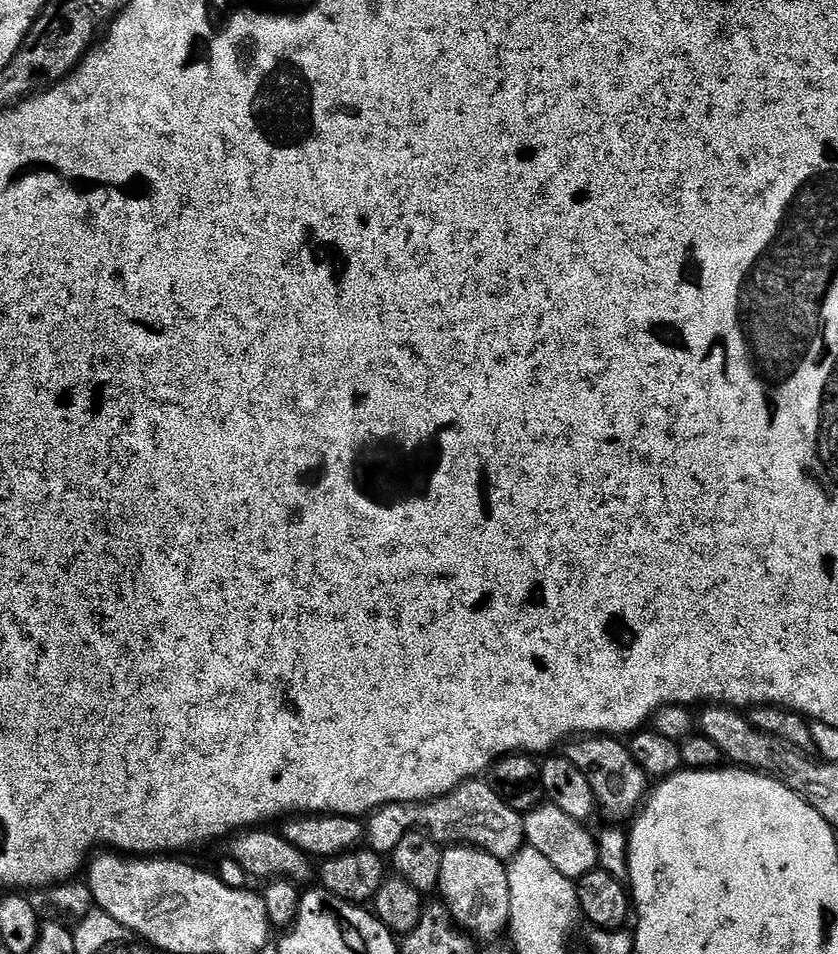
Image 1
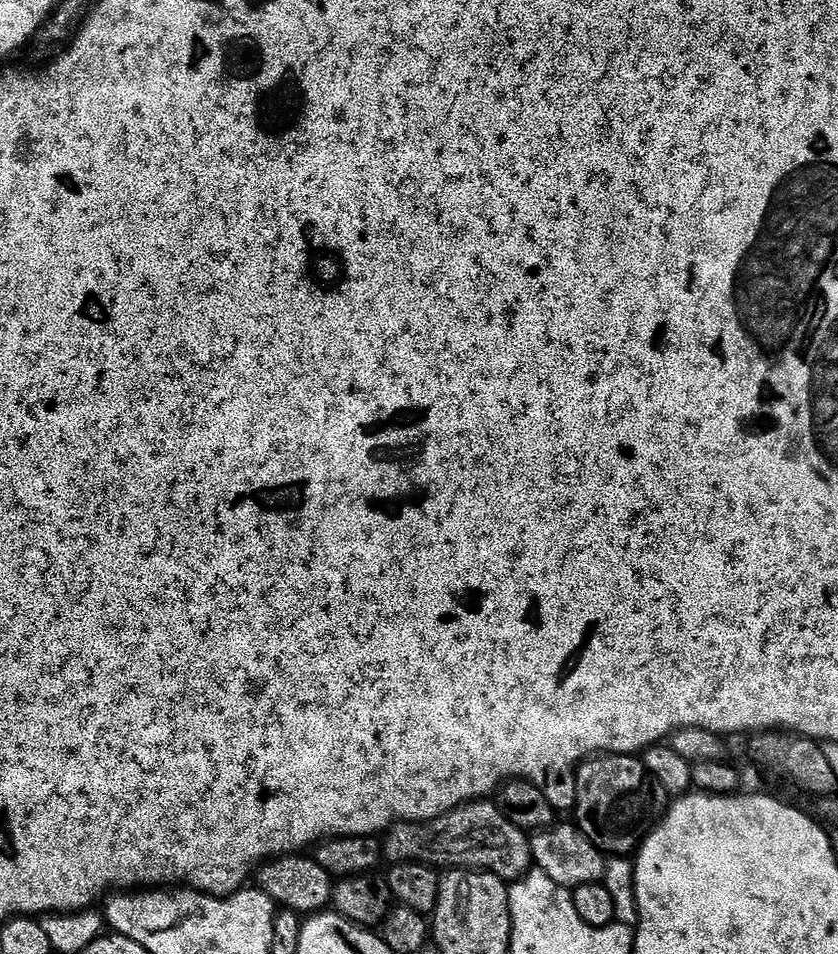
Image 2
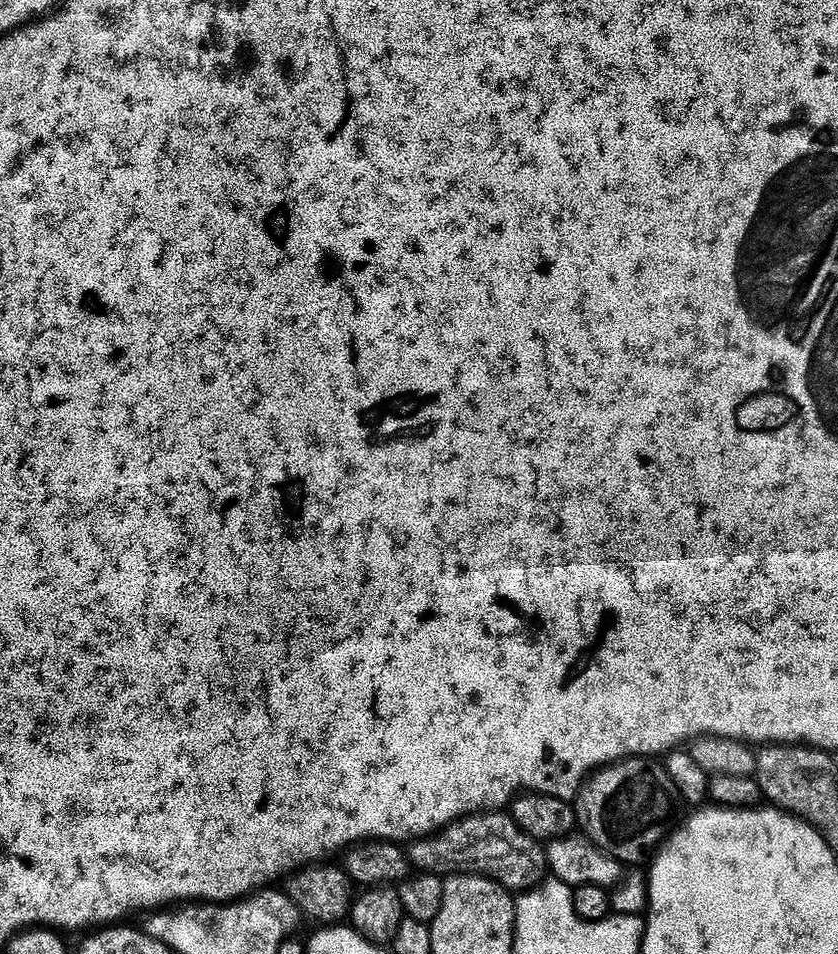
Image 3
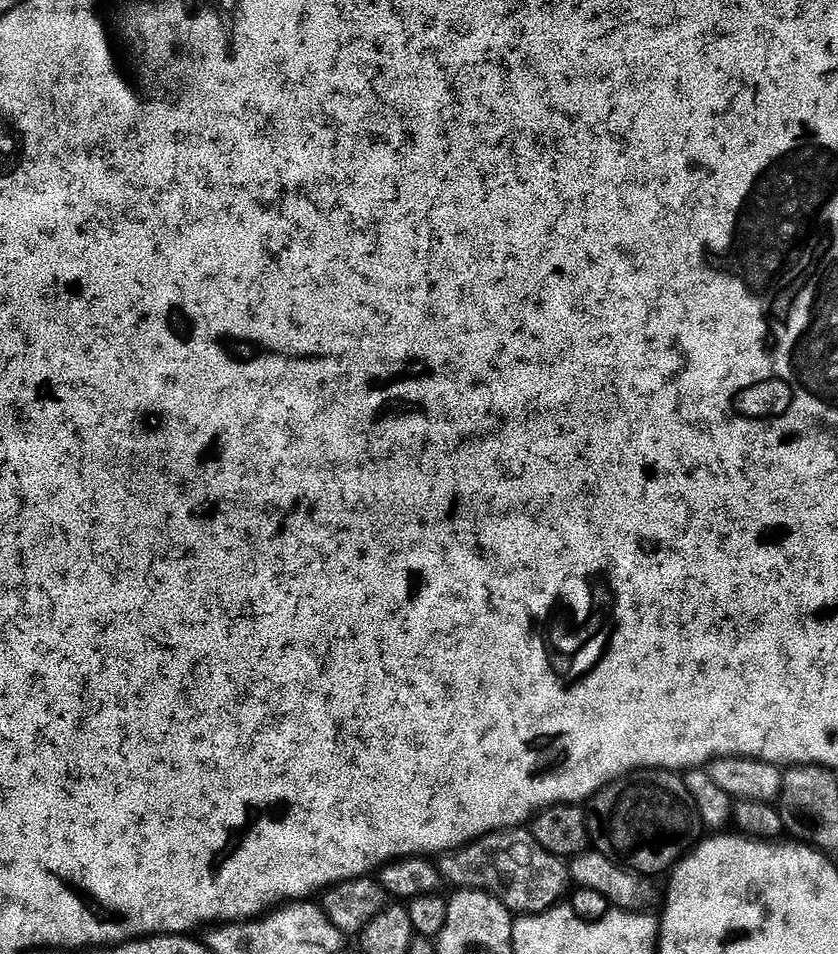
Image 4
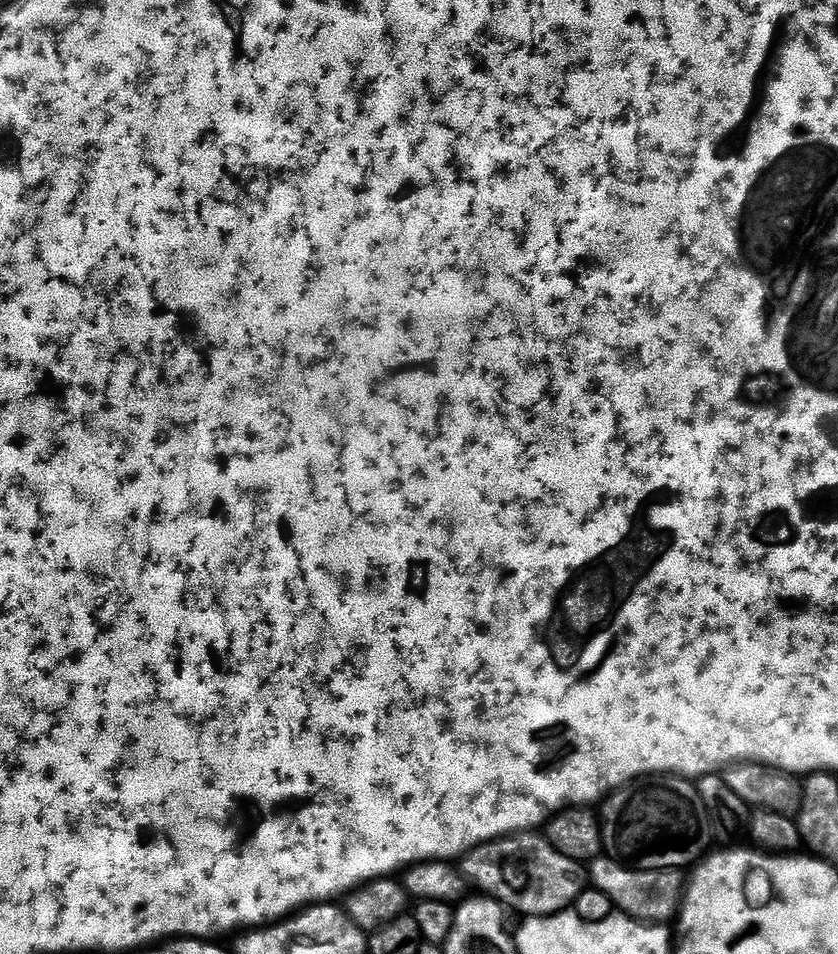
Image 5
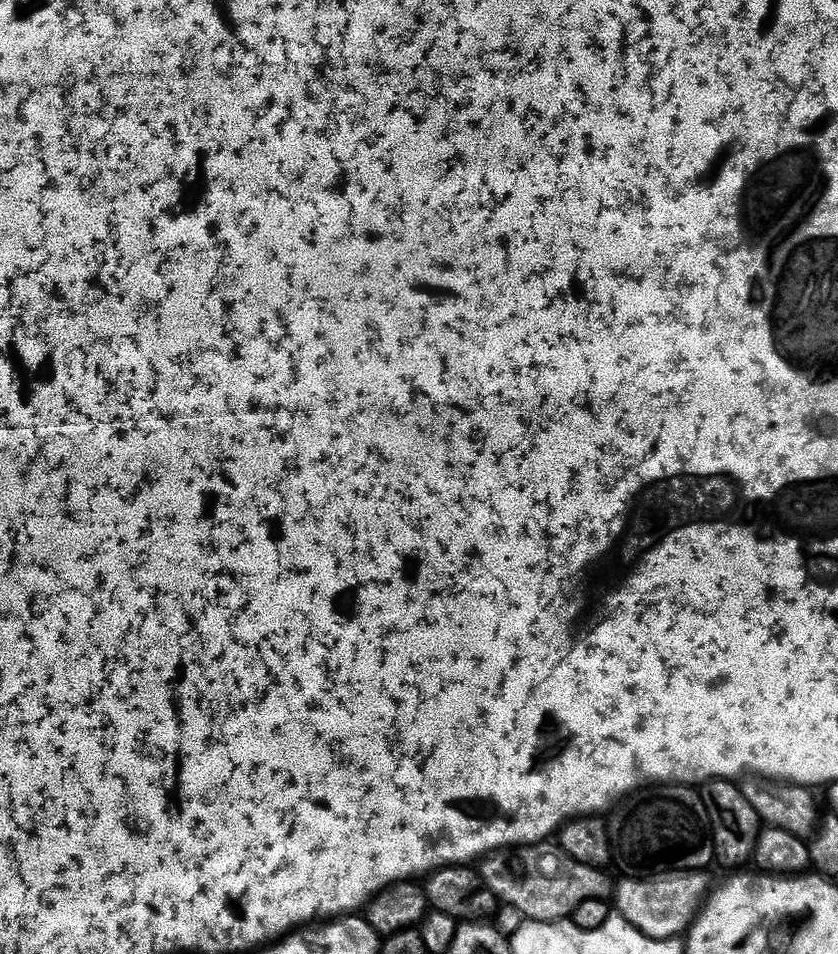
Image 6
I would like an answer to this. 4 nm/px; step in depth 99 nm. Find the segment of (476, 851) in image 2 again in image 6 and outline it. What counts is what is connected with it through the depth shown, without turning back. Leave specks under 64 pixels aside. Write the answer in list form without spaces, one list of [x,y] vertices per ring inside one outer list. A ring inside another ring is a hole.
[[[536,846],[527,850],[501,850],[491,853],[479,865],[485,888],[493,892],[501,905],[509,904],[529,921],[550,924],[567,921],[582,902],[604,900],[607,892],[609,895],[610,884],[608,888],[608,880],[601,869],[582,866],[559,850],[540,850]]]

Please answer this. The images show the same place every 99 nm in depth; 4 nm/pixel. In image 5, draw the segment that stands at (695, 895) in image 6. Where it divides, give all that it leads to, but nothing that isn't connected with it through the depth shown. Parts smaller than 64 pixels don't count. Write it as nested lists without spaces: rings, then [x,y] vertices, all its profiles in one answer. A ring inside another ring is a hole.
[[[597,858],[591,861],[591,883],[602,894],[612,900],[613,905],[623,915],[634,920],[653,924],[664,924],[668,919],[675,917],[682,907],[682,897],[686,891],[686,876],[683,871],[671,868],[670,870],[634,870],[625,868],[611,858]]]

